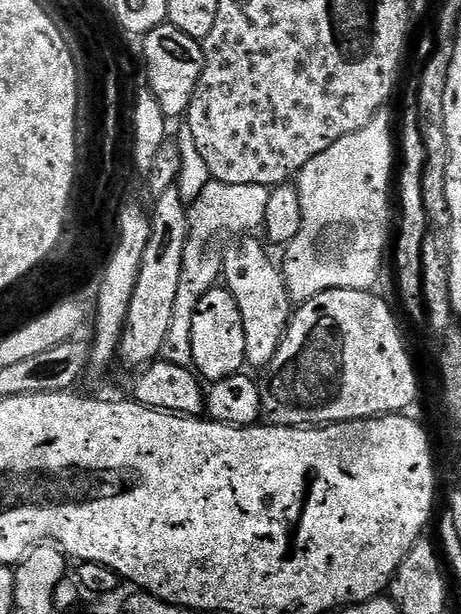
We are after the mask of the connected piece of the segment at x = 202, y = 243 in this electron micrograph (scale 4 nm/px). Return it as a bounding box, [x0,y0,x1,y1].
[161,181,269,366]

